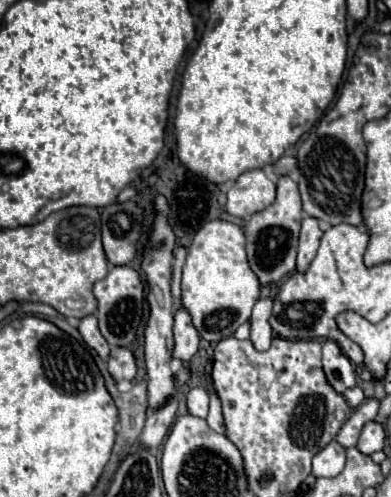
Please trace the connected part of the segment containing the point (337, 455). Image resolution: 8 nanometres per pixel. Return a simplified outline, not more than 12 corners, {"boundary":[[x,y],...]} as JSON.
{"boundary":[[331,441],[313,457],[315,477],[337,477],[345,449]]}

